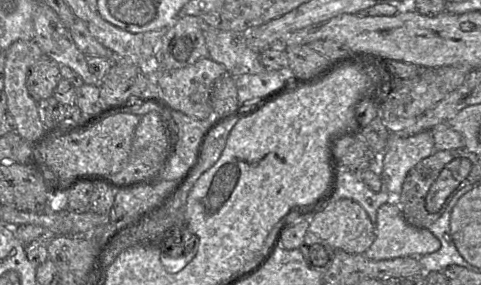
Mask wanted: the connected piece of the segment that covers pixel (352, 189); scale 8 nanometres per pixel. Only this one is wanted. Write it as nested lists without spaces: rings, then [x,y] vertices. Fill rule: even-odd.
[[[339,169],[335,199],[346,198],[357,202],[367,212],[374,225],[376,223],[378,209],[387,202],[397,203],[398,197],[399,195],[392,194],[384,188],[383,180],[382,190],[380,192],[374,192],[359,178],[359,174],[351,173],[345,169]]]

